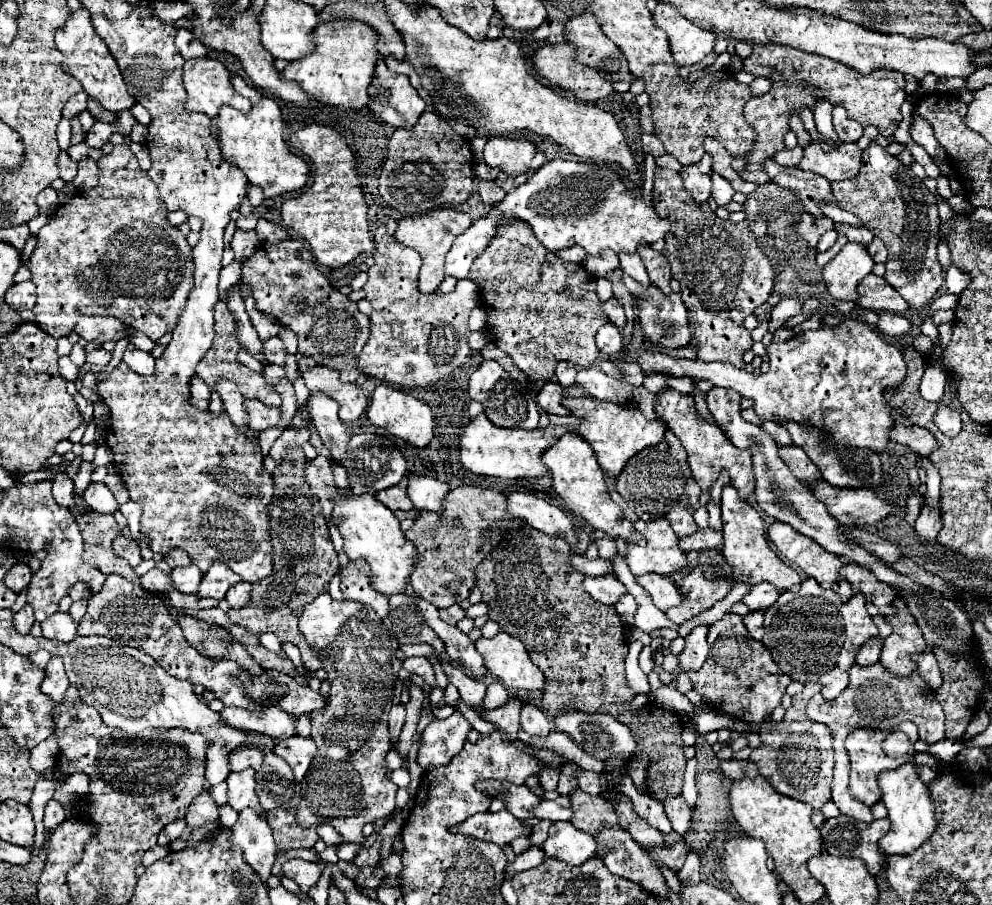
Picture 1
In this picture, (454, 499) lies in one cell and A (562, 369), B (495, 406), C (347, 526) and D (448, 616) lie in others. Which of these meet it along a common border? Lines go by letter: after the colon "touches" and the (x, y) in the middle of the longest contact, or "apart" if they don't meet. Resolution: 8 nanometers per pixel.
A: apart
B: apart
C: touches (419, 557)
D: touches (448, 606)

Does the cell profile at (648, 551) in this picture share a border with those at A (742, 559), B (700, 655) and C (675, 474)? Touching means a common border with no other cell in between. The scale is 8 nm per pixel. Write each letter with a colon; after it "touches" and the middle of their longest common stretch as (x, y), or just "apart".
A: apart
B: apart
C: touches (663, 519)

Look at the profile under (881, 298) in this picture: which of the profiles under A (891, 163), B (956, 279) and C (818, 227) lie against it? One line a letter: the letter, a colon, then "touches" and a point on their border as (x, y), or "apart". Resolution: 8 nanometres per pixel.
A: touches (896, 291)
B: apart
C: apart

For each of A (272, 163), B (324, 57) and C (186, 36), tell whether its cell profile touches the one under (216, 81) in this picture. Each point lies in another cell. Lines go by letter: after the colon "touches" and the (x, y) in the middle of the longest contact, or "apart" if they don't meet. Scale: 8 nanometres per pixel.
A: touches (234, 107)
B: apart
C: touches (196, 57)

